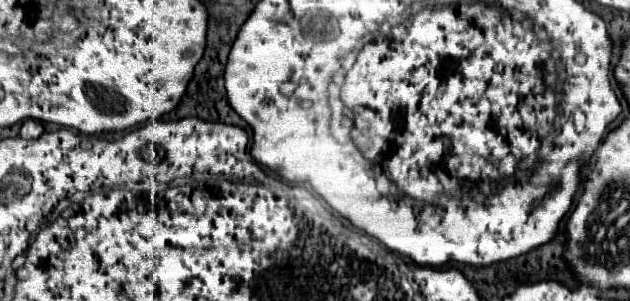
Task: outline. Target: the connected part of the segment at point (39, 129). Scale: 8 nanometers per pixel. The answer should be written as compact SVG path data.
M29 119L29 121L25 121L23 123L23 127L21 127L21 137L23 139L35 139L35 137L39 137L43 133L43 125L39 123L39 121L33 121L33 119Z

